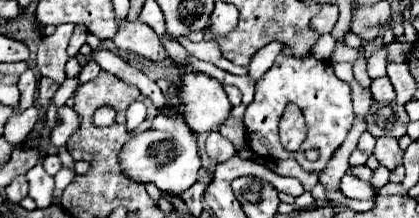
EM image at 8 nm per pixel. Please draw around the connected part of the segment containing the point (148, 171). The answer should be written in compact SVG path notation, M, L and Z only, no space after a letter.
M172 63L164 69L166 73L166 81L170 83L170 89L166 93L166 99L170 101L168 107L160 109L156 119L152 121L152 127L146 133L140 133L136 137L132 137L120 151L120 163L122 163L122 171L140 181L140 183L156 183L156 187L160 191L166 193L174 193L174 195L182 195L188 187L192 187L198 181L198 171L200 171L200 155L198 155L198 145L196 145L196 135L190 131L190 127L186 125L184 117L182 117L182 105L174 105L174 101L178 99L178 87L182 87L182 79L180 75L184 73L182 63Z

